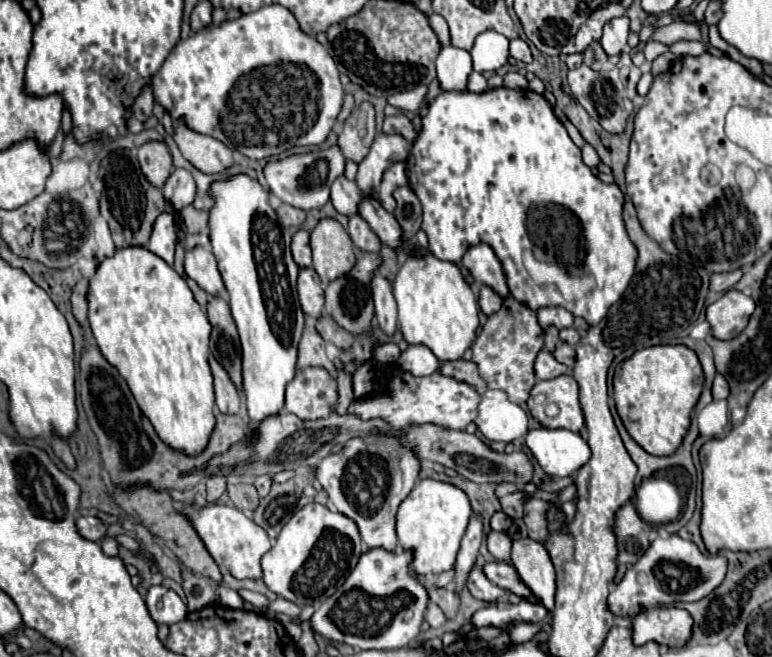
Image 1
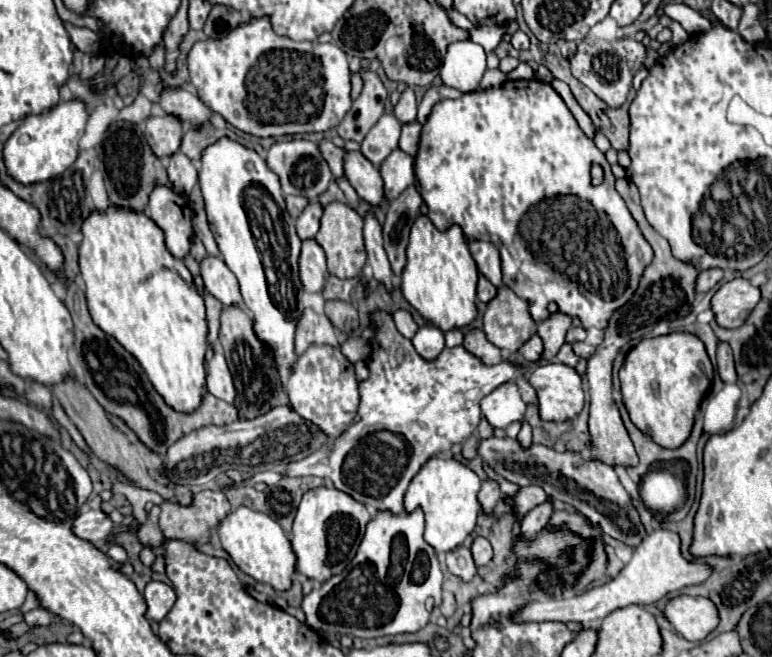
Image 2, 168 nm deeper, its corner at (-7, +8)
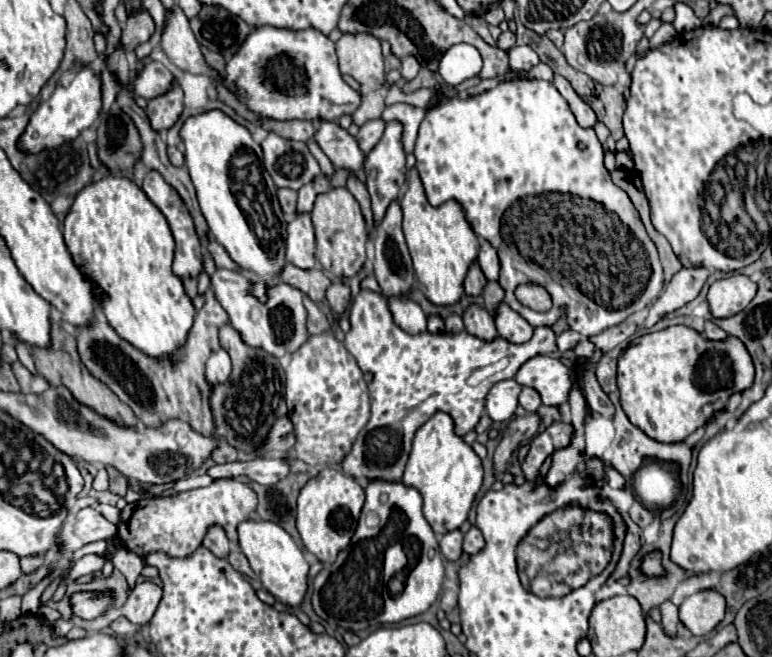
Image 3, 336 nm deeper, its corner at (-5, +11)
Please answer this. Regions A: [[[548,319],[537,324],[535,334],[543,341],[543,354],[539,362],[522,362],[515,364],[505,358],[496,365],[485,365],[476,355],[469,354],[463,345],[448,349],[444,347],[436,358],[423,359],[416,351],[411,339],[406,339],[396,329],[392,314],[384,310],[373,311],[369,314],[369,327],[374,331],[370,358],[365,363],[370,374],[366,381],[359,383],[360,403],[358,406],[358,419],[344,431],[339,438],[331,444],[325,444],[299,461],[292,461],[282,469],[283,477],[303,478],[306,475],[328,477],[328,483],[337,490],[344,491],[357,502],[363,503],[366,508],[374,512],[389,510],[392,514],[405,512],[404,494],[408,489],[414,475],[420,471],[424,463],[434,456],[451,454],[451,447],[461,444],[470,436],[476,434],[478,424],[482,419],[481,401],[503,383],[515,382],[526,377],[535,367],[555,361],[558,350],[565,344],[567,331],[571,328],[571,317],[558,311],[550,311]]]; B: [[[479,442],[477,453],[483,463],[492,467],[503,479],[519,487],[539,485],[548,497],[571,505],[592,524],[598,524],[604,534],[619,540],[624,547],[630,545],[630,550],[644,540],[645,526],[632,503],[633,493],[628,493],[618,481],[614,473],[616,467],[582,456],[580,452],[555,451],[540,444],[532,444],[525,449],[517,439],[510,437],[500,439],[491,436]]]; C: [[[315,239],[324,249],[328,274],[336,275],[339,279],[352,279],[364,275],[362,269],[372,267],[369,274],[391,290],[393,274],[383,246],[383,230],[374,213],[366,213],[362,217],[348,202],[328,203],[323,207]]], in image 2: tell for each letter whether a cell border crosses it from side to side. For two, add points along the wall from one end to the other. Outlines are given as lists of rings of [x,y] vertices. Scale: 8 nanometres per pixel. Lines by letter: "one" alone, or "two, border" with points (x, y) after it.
A: one
B: one
C: two, border (363, 217), (362, 237), (366, 251), (367, 266)

